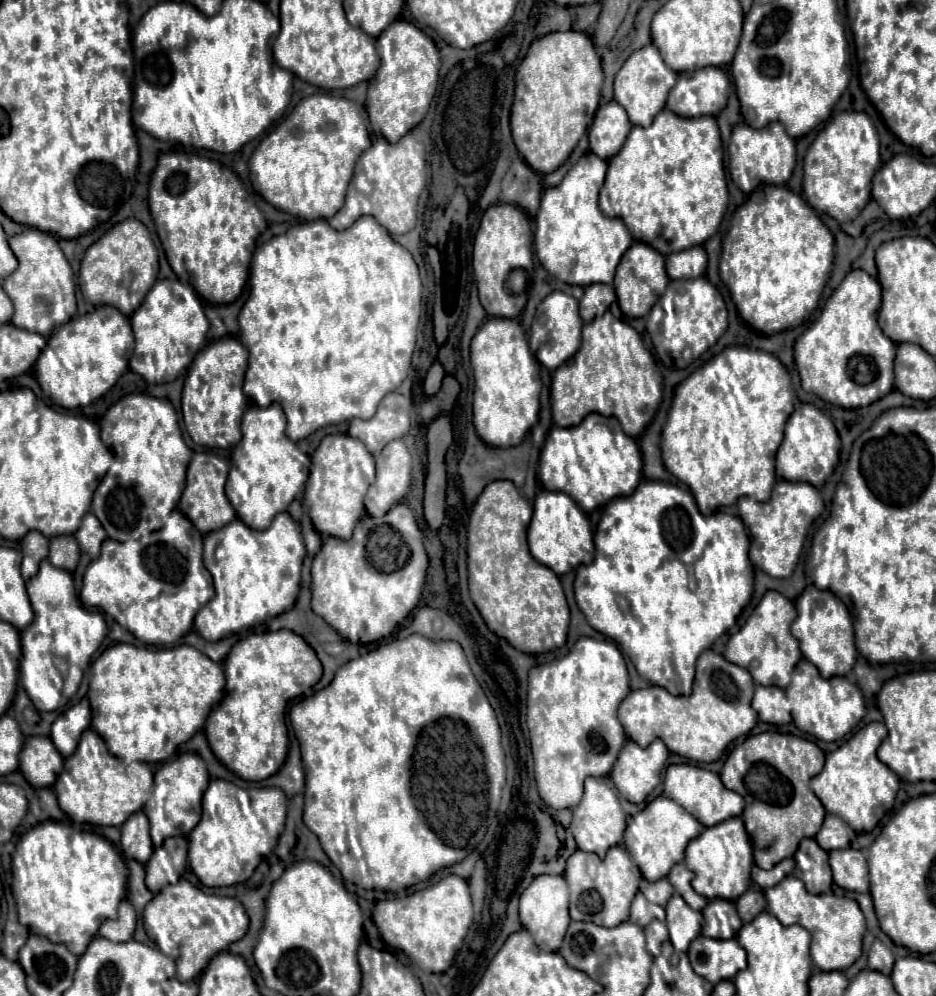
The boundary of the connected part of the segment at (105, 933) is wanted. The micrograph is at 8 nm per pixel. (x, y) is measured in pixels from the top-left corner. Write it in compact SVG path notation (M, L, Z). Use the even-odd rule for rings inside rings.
M123 899L119 905L117 919L107 919L99 927L99 935L109 941L129 941L135 931L135 921L137 921L137 915L133 905L127 899Z

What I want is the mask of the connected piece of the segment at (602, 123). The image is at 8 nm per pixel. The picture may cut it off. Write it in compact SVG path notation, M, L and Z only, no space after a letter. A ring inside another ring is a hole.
M617 101L601 105L595 113L595 121L589 129L589 147L601 159L611 159L623 145L631 121L625 109Z

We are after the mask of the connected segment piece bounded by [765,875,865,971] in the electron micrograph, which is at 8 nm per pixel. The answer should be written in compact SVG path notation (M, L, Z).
M789 875L779 885L765 889L769 911L781 925L801 925L811 933L811 959L821 971L845 971L861 955L861 941L865 933L865 917L857 901L837 895L811 895L803 881Z

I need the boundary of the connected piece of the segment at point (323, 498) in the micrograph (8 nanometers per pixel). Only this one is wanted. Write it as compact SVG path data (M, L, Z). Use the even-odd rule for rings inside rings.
M349 435L323 437L323 441L315 449L315 453L311 455L305 497L302 497L305 514L307 517L311 517L313 529L317 533L325 533L331 537L349 539L355 523L365 513L363 497L373 481L375 481L375 461L373 461L373 455L365 449L365 445L361 445L361 441L357 441L355 437L349 437Z

